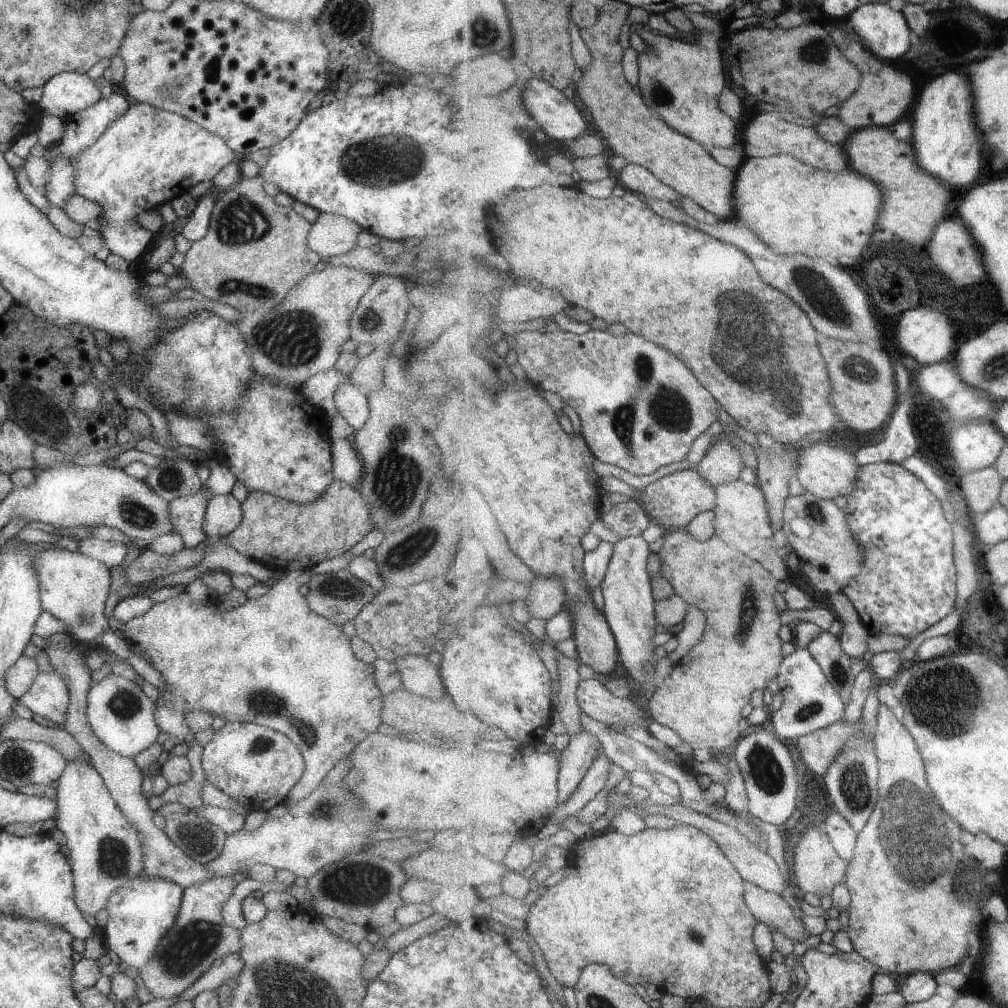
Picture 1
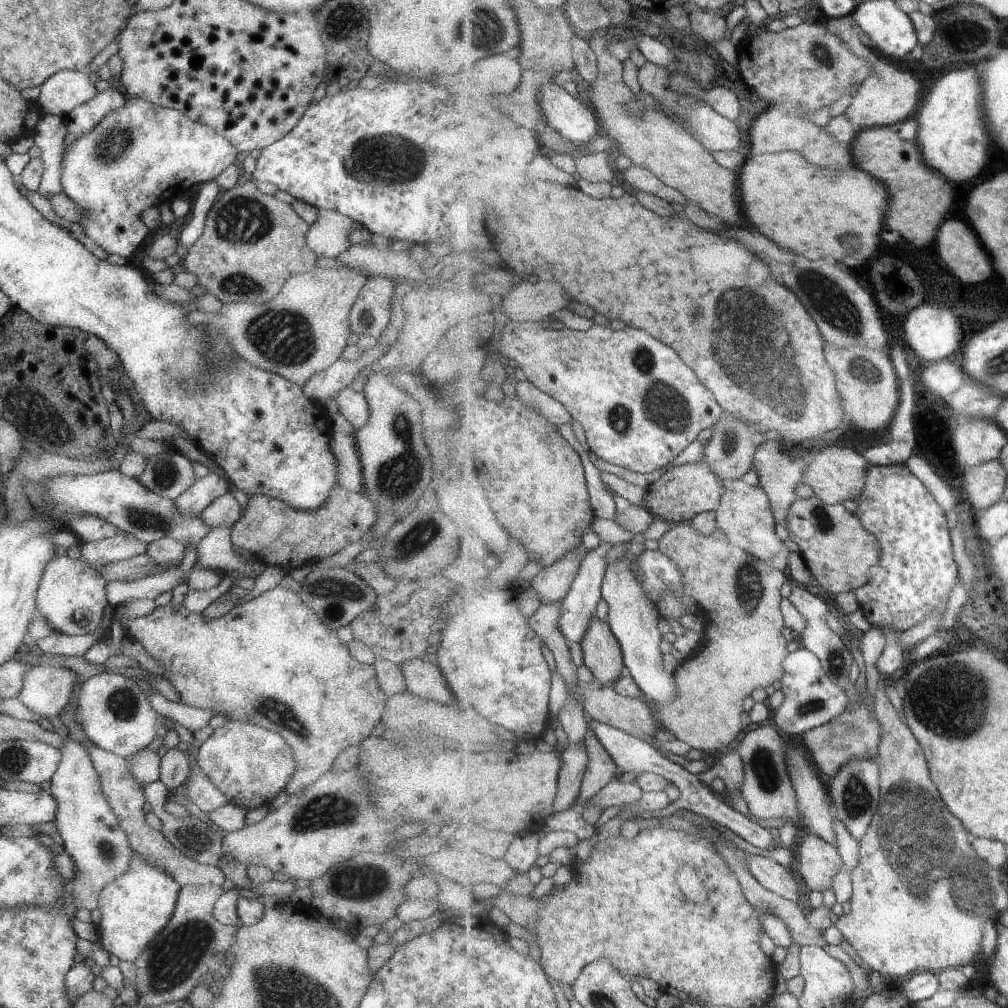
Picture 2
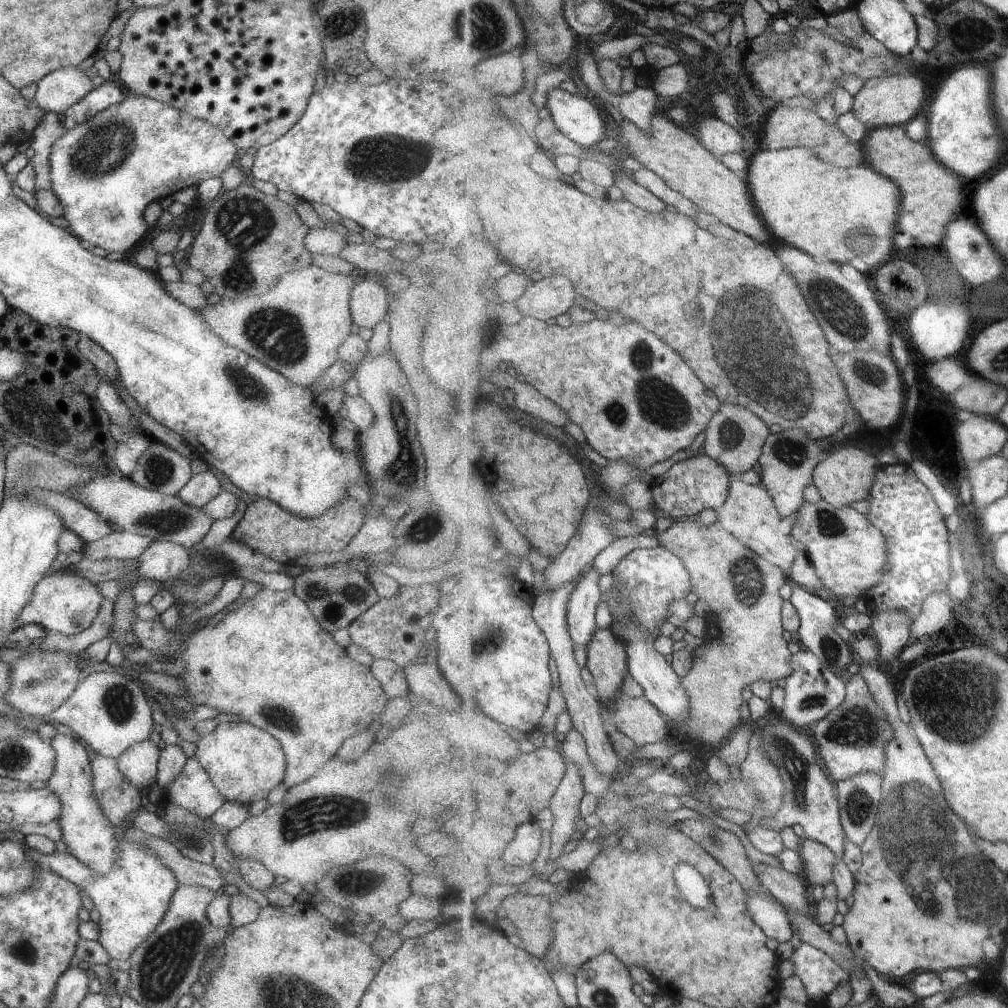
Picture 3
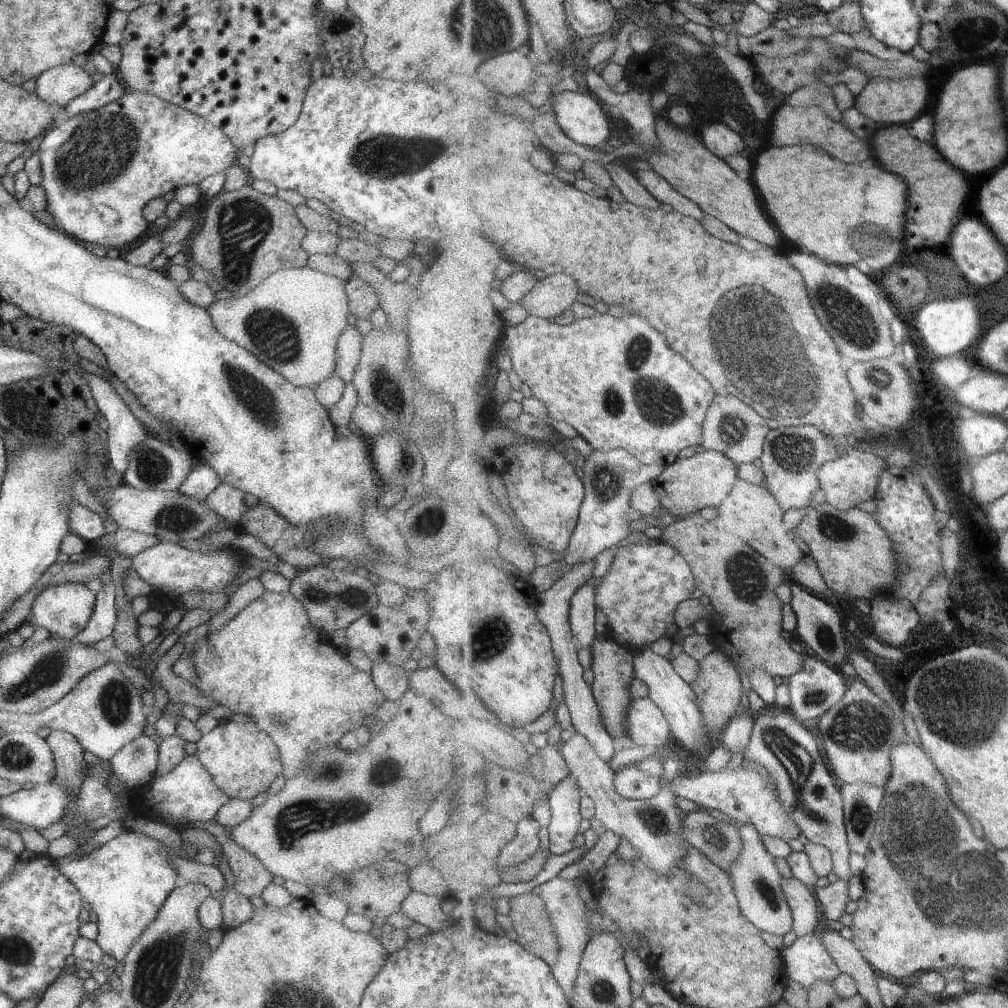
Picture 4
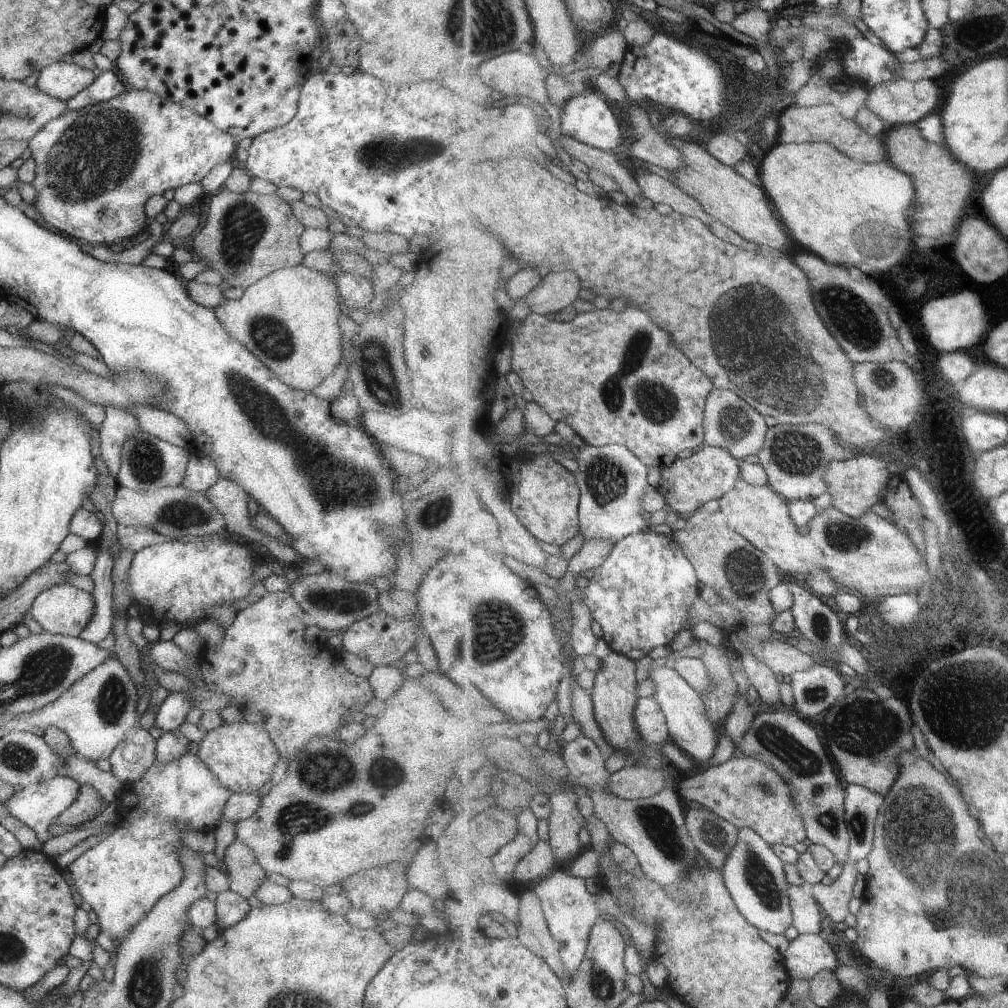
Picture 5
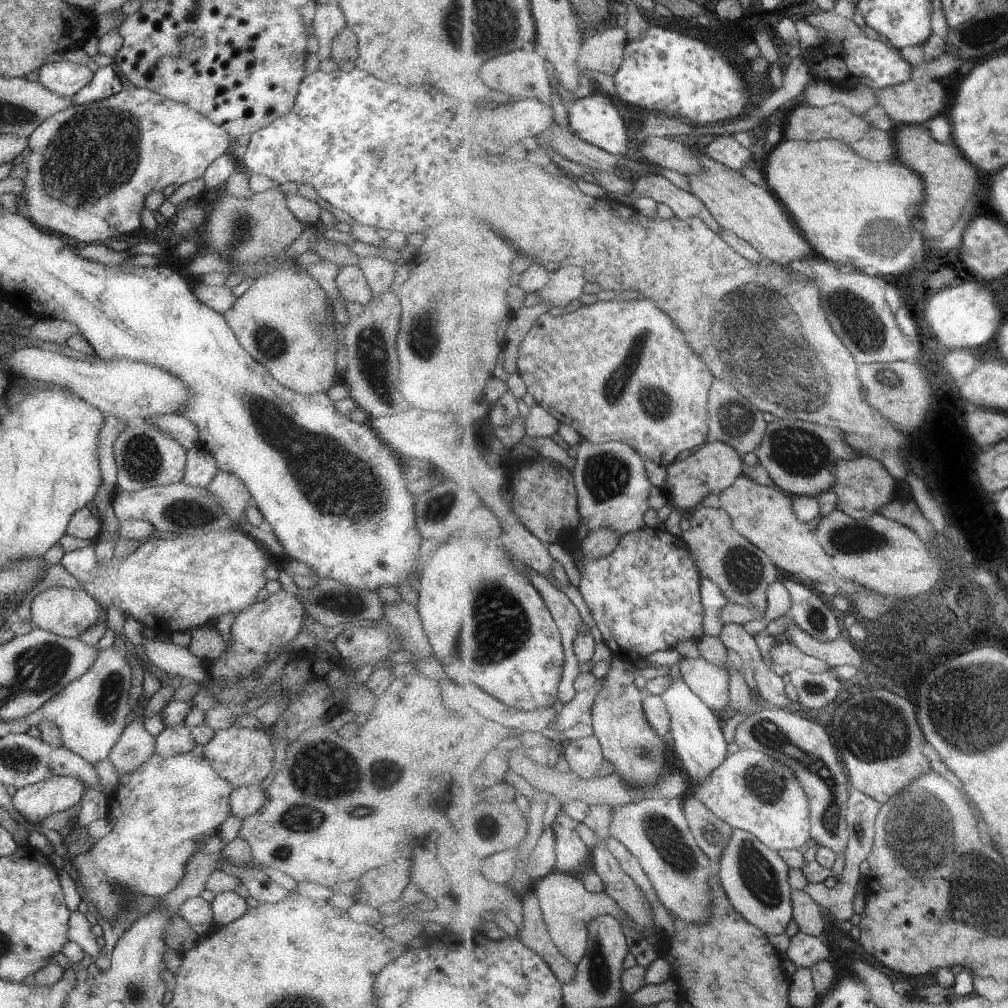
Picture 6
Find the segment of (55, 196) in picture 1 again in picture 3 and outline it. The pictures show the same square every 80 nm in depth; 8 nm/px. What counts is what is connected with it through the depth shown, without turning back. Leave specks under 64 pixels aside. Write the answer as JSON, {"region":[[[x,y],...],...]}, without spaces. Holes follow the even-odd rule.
{"region":[[[46,112],[38,120],[37,126],[34,126],[33,134],[28,139],[29,146],[33,149],[33,157],[29,160],[34,167],[34,186],[37,191],[49,190],[51,188],[49,153],[52,144],[62,135],[67,128],[60,123],[57,113]]]}

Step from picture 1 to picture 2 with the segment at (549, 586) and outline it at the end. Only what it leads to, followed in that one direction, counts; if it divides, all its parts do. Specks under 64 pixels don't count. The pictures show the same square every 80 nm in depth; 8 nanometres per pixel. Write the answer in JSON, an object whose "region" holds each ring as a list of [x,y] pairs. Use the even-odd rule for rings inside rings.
{"region":[[[581,548],[566,554],[559,562],[542,568],[532,578],[531,586],[541,604],[550,605],[562,601],[569,594],[585,552]]]}

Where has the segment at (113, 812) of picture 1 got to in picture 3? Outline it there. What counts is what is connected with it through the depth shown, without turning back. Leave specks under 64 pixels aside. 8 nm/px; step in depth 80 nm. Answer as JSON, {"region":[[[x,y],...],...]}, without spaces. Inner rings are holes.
{"region":[[[62,729],[50,740],[54,750],[54,769],[46,780],[46,788],[57,795],[61,803],[58,814],[60,839],[65,843],[68,853],[81,865],[87,866],[93,874],[106,875],[116,860],[116,846],[119,837],[113,837],[113,825],[103,814],[92,793],[92,770],[85,746],[75,736]]]}

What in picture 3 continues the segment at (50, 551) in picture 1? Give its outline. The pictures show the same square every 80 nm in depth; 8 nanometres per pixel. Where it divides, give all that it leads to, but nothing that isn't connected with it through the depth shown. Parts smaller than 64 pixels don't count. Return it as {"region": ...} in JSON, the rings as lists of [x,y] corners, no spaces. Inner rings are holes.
{"region":[[[60,565],[59,568],[61,569],[47,572],[37,582],[29,604],[40,616],[38,624],[41,627],[64,635],[74,635],[85,630],[93,622],[104,598],[89,579],[65,570]]]}

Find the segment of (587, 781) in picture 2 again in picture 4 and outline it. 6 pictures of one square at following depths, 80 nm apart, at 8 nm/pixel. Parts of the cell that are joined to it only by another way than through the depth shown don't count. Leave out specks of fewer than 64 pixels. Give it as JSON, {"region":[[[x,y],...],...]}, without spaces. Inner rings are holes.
{"region":[[[594,561],[579,563],[575,565],[566,575],[557,578],[555,583],[545,586],[539,591],[537,614],[548,628],[548,633],[552,638],[554,653],[556,654],[558,672],[563,680],[563,701],[569,707],[573,727],[575,732],[582,734],[592,744],[593,750],[607,764],[611,762],[611,758],[615,758],[615,744],[613,744],[613,736],[608,731],[604,723],[603,715],[599,710],[596,698],[594,697],[592,687],[587,684],[584,677],[584,669],[577,658],[579,644],[577,638],[572,631],[570,621],[570,610],[573,595],[589,582],[589,578],[594,576]]]}

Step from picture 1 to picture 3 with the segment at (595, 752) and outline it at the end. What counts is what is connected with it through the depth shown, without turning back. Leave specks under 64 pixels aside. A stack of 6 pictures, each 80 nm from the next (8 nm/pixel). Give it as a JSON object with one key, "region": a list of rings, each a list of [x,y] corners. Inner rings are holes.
{"region":[[[567,760],[566,765],[566,775],[549,808],[554,816],[553,827],[550,830],[551,848],[553,854],[558,857],[569,842],[571,834],[575,832],[575,818],[579,816],[582,798],[587,794],[582,770],[573,761]]]}

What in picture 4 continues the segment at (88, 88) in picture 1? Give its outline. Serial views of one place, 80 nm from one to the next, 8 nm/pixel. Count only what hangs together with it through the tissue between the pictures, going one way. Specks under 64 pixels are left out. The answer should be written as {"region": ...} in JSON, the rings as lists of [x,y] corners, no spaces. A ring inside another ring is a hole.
{"region":[[[69,63],[48,68],[38,74],[35,78],[34,93],[45,102],[64,107],[92,84],[91,77],[82,67]]]}

